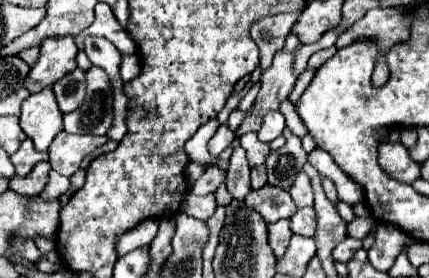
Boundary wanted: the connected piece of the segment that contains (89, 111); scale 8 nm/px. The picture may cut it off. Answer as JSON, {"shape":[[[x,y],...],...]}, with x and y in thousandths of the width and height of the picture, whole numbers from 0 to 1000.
{"shape":[[[233,237],[200,259],[205,338],[177,403],[149,410],[149,468],[168,482],[247,482],[261,453],[261,295]]]}

